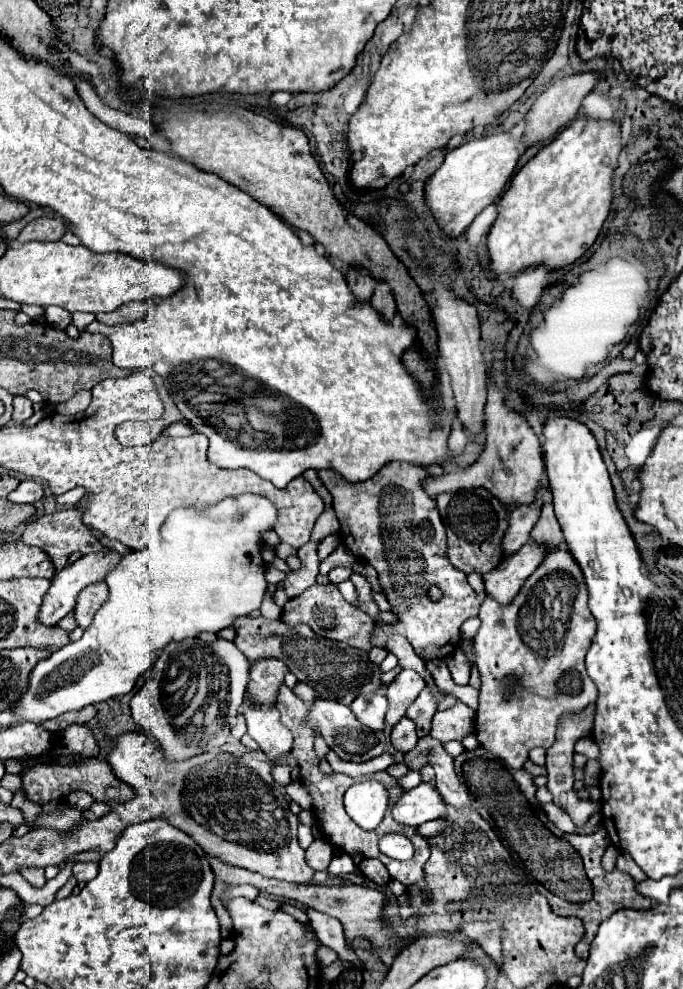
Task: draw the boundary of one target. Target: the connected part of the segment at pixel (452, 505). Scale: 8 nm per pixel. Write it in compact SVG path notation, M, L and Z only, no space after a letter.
M485 488L443 492L435 498L437 508L441 512L441 520L447 528L447 558L449 562L465 574L479 572L487 574L499 566L503 560L503 536L507 532L507 506L491 496Z

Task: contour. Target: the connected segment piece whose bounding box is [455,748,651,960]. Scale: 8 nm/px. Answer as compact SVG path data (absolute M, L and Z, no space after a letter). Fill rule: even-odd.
M485 748L465 750L459 758L455 758L457 774L467 782L471 792L473 808L487 818L493 820L497 834L511 850L519 854L523 864L531 870L537 880L537 890L549 900L551 908L563 916L579 916L585 926L585 938L575 946L575 954L583 960L589 956L589 946L597 934L599 924L611 916L619 908L647 910L651 908L651 898L639 896L637 882L621 872L605 872L601 866L601 858L605 848L609 846L609 836L605 828L597 830L595 836L579 836L559 832L549 820L543 808L539 808L535 800L535 784L529 784L525 778L519 778L515 770L511 770L505 760L495 758ZM533 790L533 796L527 794ZM595 874L595 876L589 876Z

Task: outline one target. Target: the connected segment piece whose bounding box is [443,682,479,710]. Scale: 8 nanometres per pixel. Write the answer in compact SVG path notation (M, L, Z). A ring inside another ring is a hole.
M447 682L445 684L445 694L451 694L451 696L457 696L463 704L467 704L469 708L477 710L477 690L471 688L471 686L457 686L455 682Z

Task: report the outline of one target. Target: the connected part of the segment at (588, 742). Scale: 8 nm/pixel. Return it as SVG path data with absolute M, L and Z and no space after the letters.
M591 738L579 739L574 746L574 750L576 753L582 753L586 755L589 757L589 759L599 758L599 747Z

